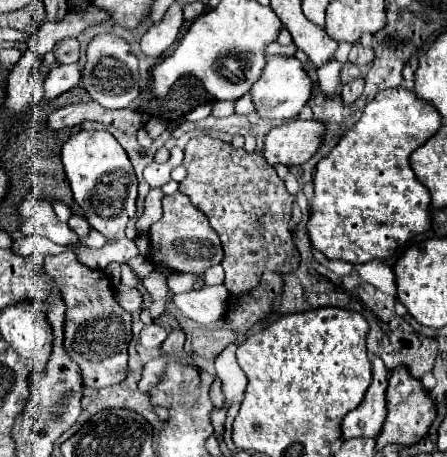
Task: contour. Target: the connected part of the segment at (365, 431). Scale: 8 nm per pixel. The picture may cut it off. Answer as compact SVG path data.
M379 356L373 360L373 382L365 392L363 402L351 410L341 422L341 438L377 438L381 424L385 422L385 388L387 388L387 368Z

